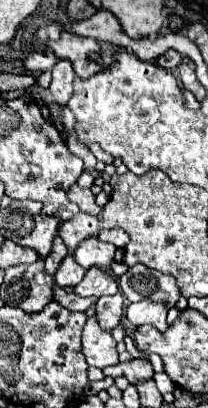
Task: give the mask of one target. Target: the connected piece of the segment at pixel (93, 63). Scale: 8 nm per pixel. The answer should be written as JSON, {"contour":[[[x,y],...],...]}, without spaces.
{"contour":[[[61,30],[61,38],[55,42],[43,42],[57,58],[65,58],[73,64],[73,70],[79,78],[89,78],[99,70],[105,70],[107,58],[103,56],[101,46],[93,38],[83,38],[73,32]]]}

